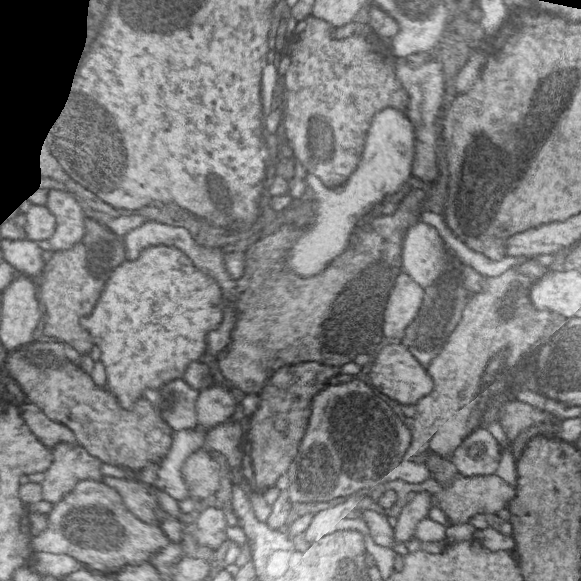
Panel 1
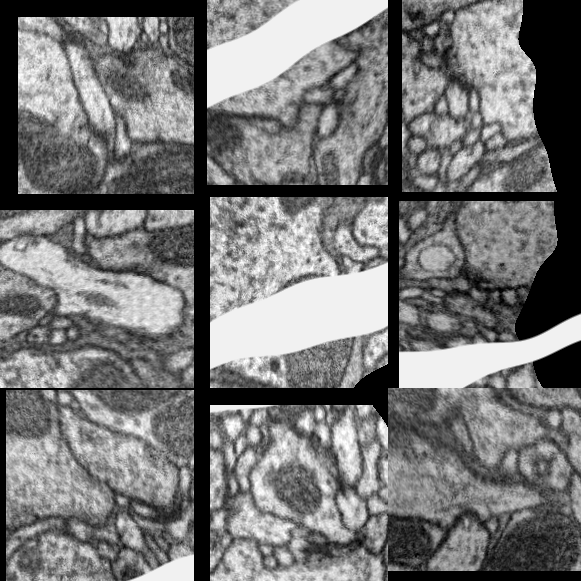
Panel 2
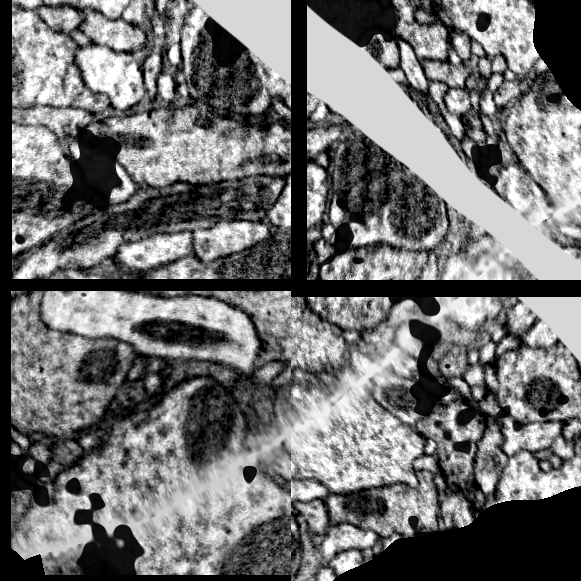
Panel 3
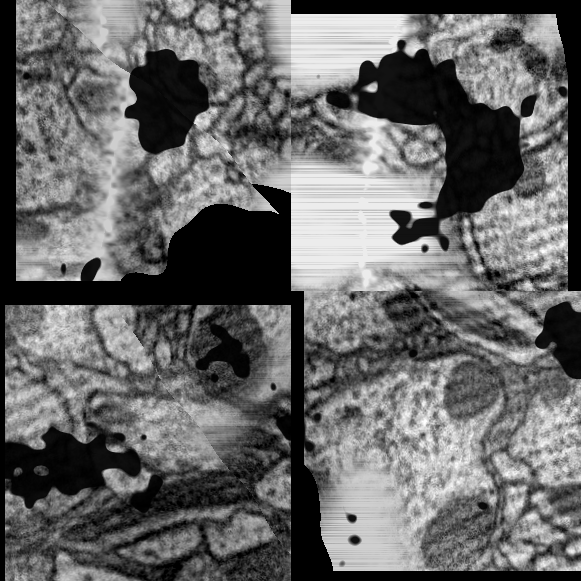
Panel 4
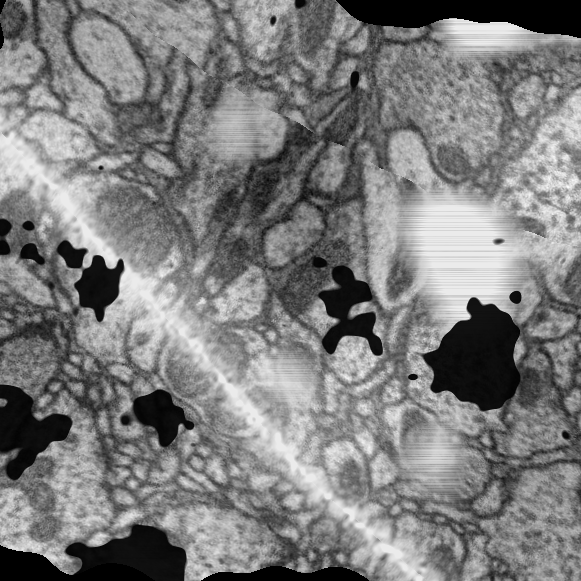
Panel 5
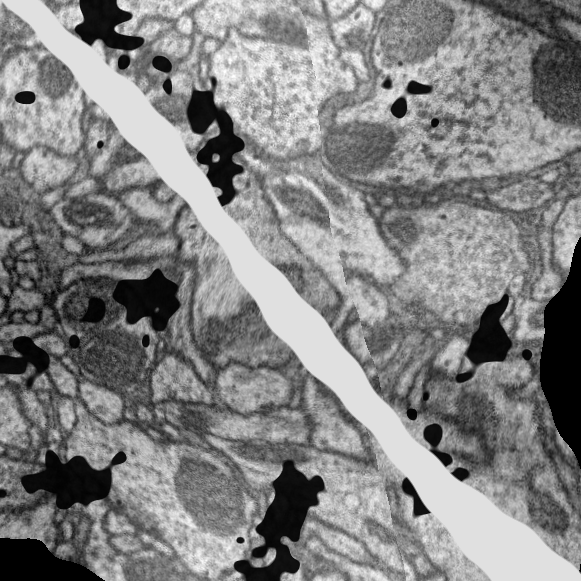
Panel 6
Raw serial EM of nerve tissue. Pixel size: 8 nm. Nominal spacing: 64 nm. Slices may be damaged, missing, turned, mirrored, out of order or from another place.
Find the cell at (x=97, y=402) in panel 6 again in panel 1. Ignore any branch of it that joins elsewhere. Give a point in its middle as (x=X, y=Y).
(x=478, y=455)

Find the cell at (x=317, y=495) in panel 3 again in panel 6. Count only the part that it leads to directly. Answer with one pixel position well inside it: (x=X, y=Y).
(x=353, y=56)

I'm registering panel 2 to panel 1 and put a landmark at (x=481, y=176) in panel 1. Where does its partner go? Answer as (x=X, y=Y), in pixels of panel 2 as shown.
(x=50, y=174)

